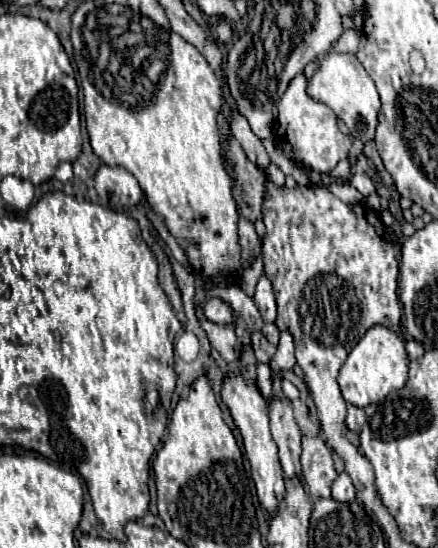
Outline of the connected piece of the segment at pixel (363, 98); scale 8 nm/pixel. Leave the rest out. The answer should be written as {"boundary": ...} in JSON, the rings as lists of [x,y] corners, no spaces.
{"boundary":[[[330,52],[326,58],[318,60],[318,68],[308,82],[308,94],[314,100],[320,100],[326,106],[330,106],[336,112],[336,116],[340,116],[346,122],[350,134],[362,140],[362,144],[368,144],[370,140],[374,140],[376,126],[378,126],[380,98],[372,78],[366,74],[366,70],[362,68],[362,64],[354,54]]]}

